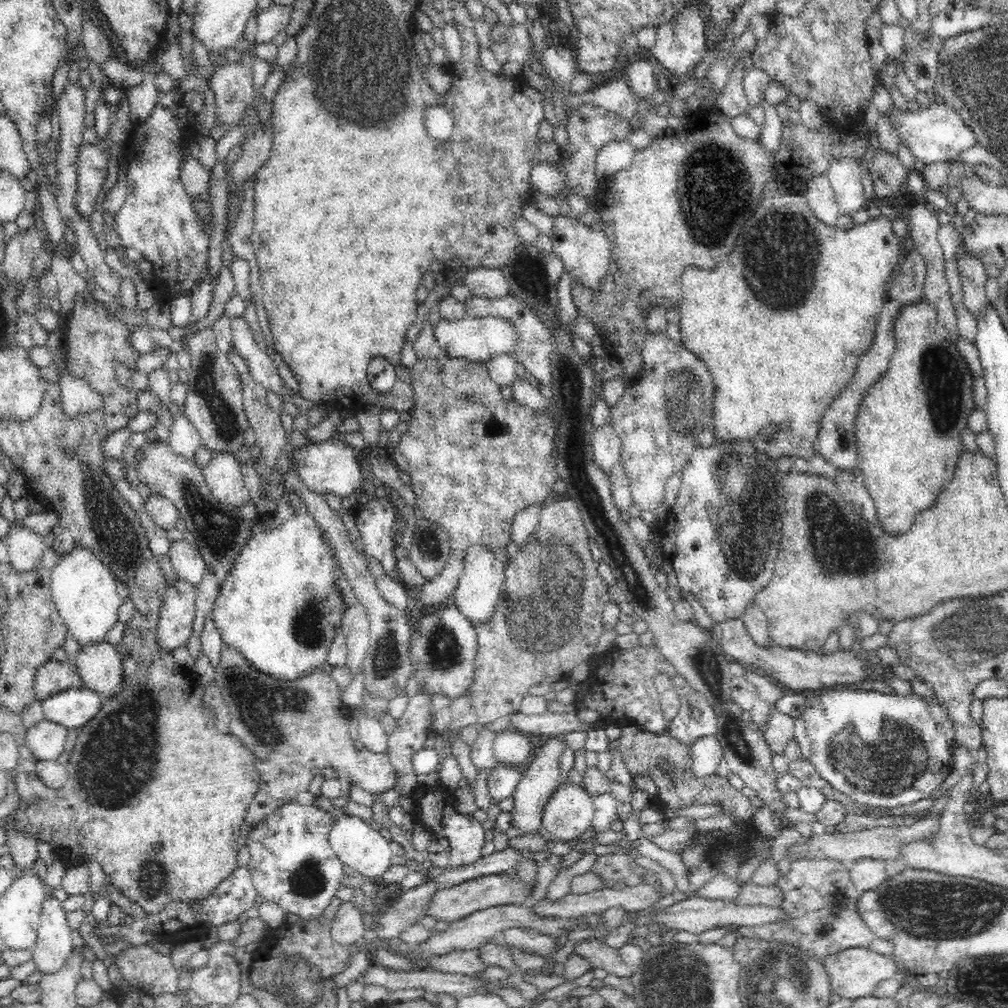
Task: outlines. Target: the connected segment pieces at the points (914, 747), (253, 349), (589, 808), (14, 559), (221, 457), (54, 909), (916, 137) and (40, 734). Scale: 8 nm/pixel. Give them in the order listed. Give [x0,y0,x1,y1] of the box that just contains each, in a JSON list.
[[793,687,953,809],[231,317,288,405],[544,781,595,840],[5,525,46,572],[203,453,251,508],[33,892,74,974],[887,102,977,164],[24,718,67,761]]

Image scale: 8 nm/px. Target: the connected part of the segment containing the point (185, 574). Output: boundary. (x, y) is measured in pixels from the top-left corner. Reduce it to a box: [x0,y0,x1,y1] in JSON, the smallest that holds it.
[168,537,206,586]

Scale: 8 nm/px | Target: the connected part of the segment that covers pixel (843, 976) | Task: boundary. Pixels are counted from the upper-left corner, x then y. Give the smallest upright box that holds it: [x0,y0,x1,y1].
[820,948,899,1001]

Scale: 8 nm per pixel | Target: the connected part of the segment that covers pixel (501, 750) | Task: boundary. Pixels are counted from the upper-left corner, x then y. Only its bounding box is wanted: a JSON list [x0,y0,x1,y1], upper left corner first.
[492,727,534,770]

